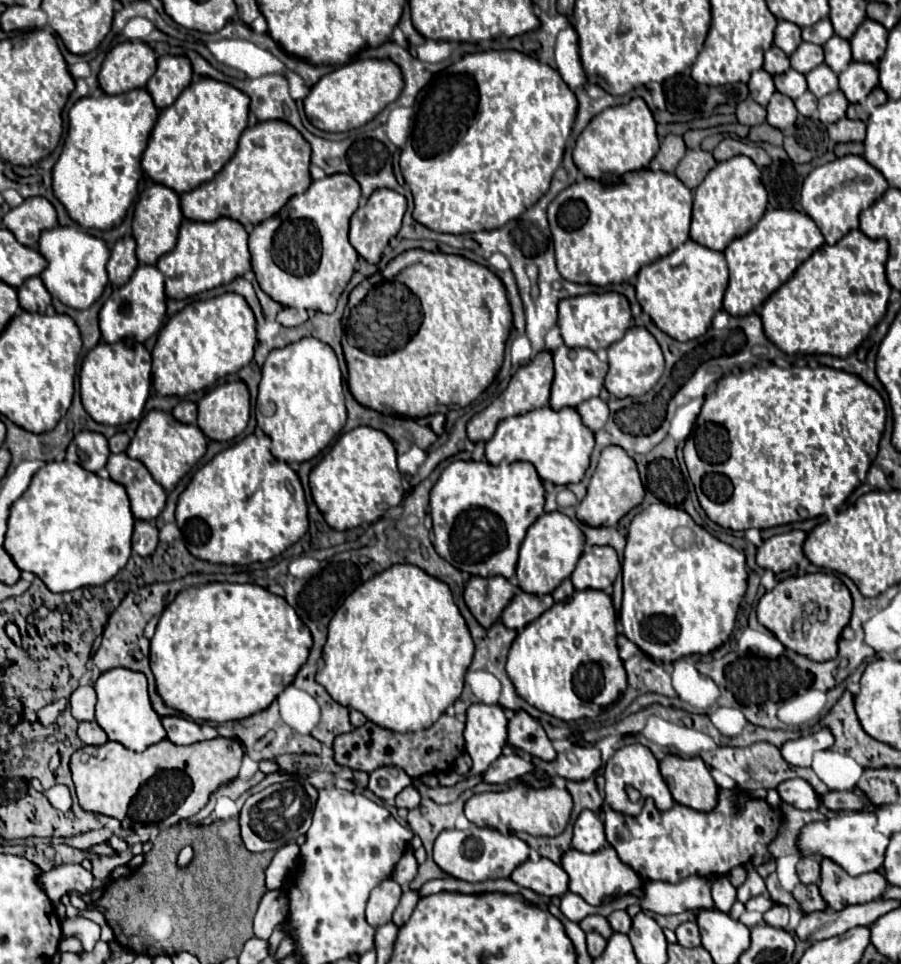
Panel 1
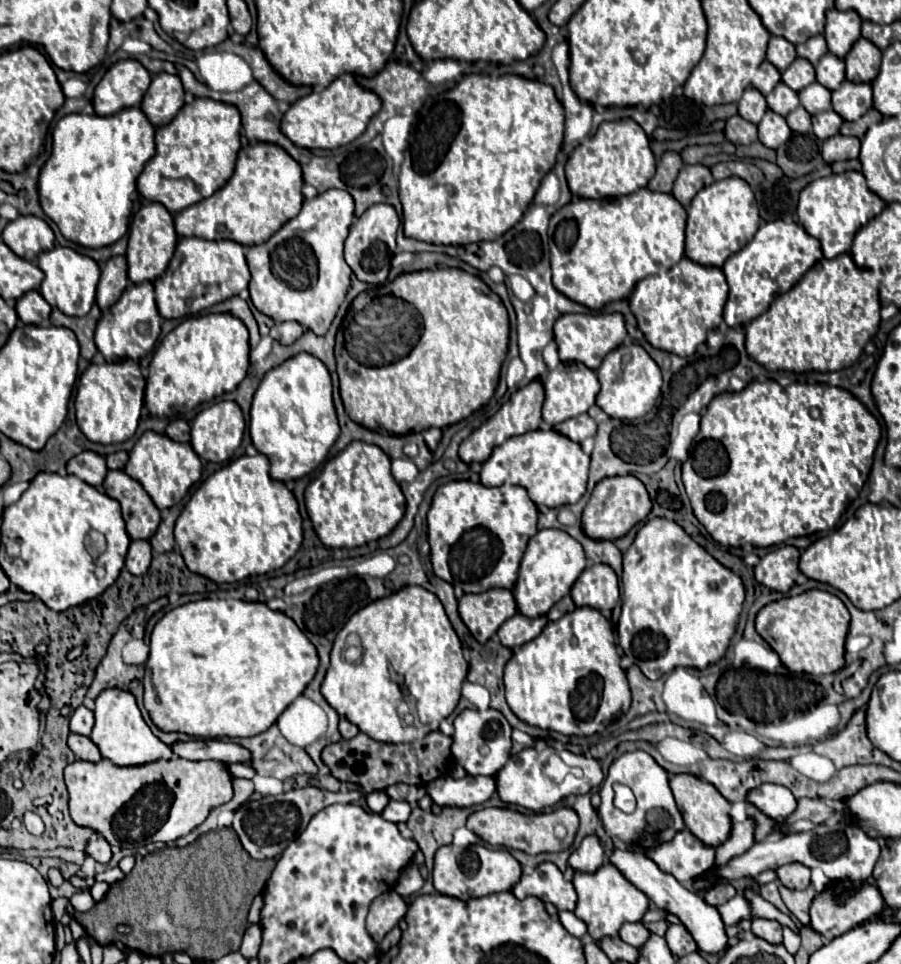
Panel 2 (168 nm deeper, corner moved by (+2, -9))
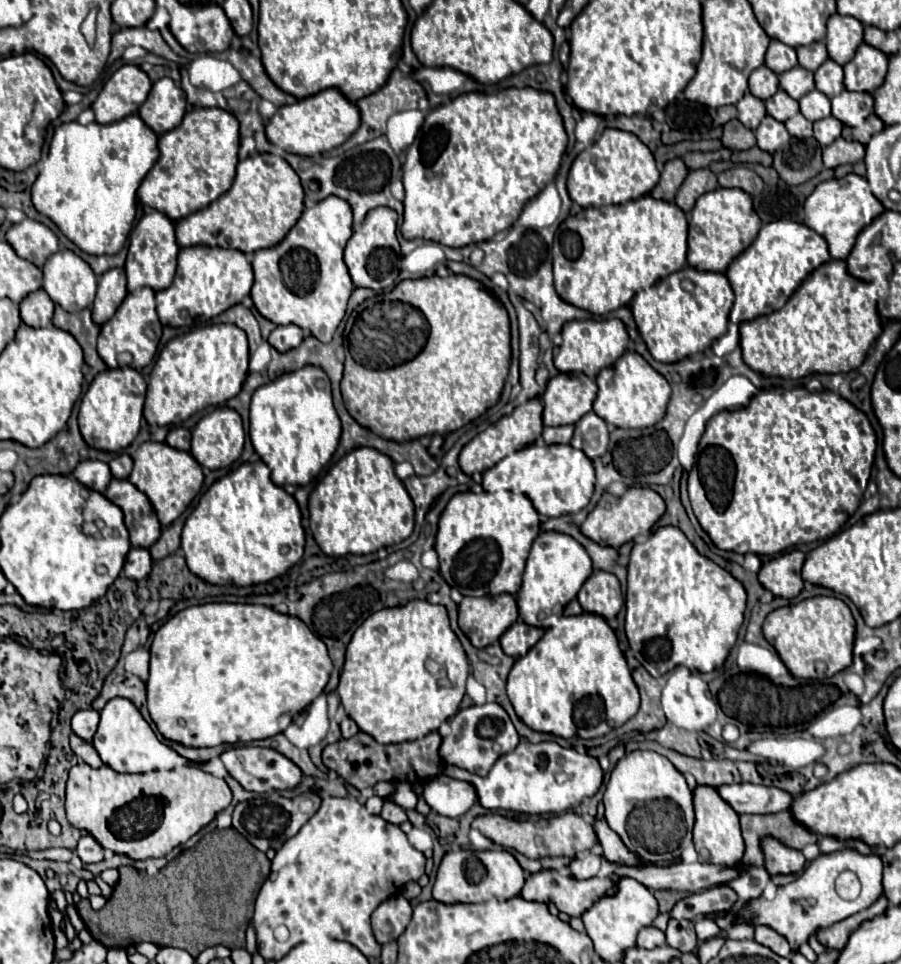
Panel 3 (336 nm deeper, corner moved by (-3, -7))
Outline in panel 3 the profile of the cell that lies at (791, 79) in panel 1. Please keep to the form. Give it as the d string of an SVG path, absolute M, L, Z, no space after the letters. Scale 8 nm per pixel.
M782 88L770 98L766 100L766 110L770 116L774 116L780 122L786 122L788 118L792 118L794 114L800 112L798 100L794 100L790 94L786 94Z

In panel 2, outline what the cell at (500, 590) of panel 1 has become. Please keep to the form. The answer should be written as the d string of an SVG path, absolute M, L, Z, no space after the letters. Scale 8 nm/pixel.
M505 588L465 594L459 600L459 616L479 644L485 644L513 614L517 614L517 604L511 590Z

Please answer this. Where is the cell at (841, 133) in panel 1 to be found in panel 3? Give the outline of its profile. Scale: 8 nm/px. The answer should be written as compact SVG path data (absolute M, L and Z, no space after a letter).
M838 138L830 146L824 148L822 158L824 158L824 166L826 168L836 168L840 164L860 162L864 158L864 154L866 152L864 152L864 146L860 142L852 142L852 140Z

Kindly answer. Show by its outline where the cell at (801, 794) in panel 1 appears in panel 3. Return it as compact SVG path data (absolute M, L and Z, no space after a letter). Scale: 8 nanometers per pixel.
M730 784L718 788L720 796L738 814L774 814L788 810L794 796L776 786L756 786L756 784Z

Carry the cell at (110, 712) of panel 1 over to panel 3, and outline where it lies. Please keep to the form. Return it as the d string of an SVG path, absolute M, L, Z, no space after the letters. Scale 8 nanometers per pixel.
M112 698L100 712L100 726L92 740L102 762L116 772L150 772L150 770L172 770L186 762L178 752L160 742L140 710L128 698Z

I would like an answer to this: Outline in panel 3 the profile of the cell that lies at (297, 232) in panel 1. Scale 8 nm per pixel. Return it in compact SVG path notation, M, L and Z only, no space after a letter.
M328 196L306 208L280 244L254 252L252 300L256 310L274 324L296 324L320 342L330 342L354 290L344 262L344 246L350 236L352 206L344 198Z

